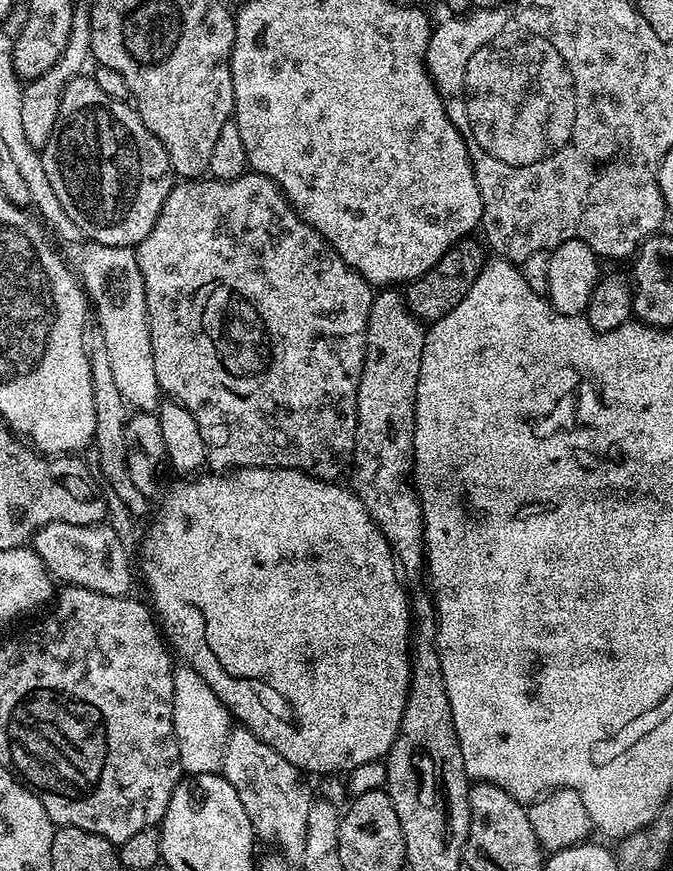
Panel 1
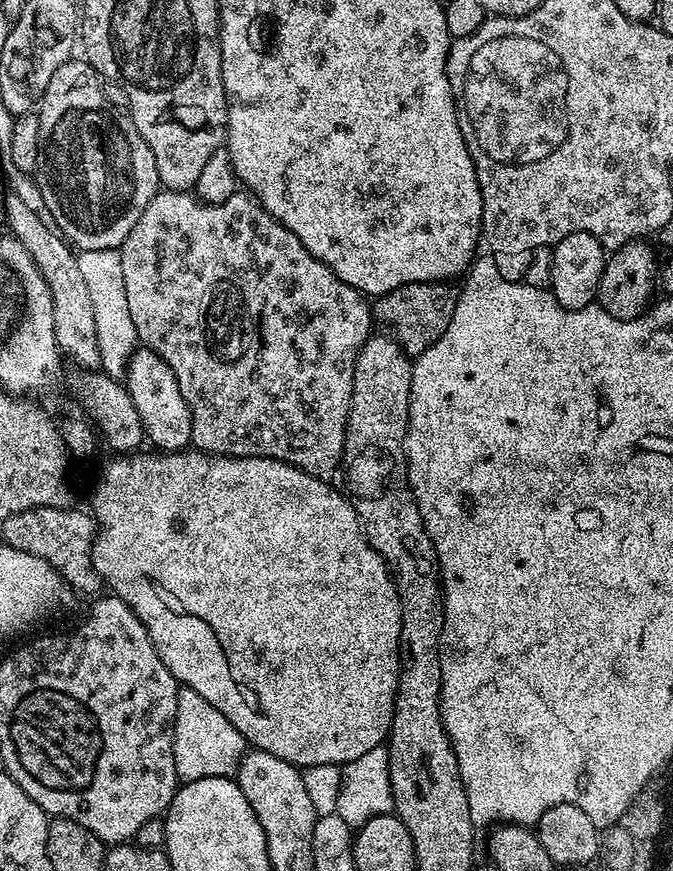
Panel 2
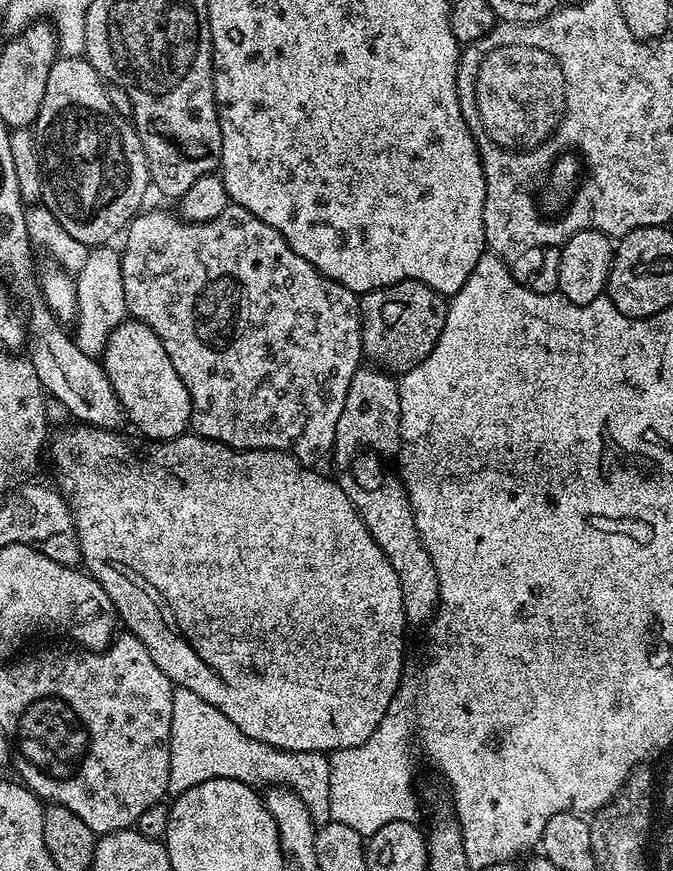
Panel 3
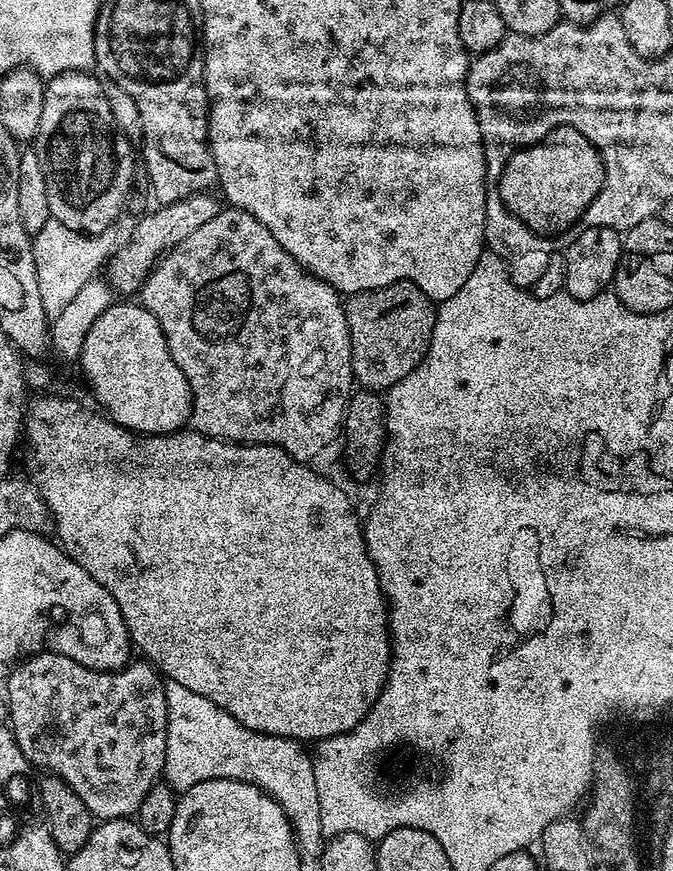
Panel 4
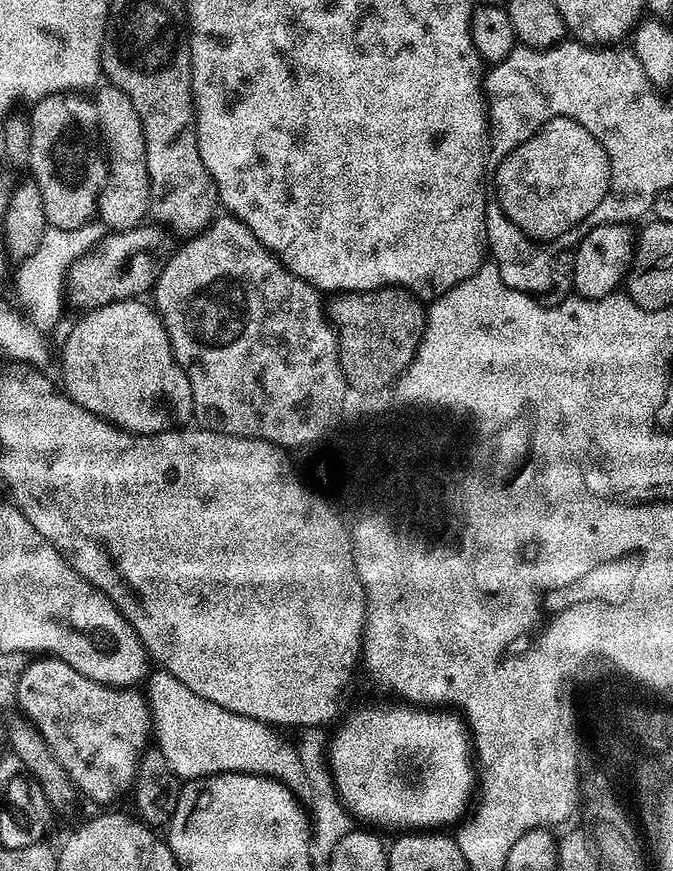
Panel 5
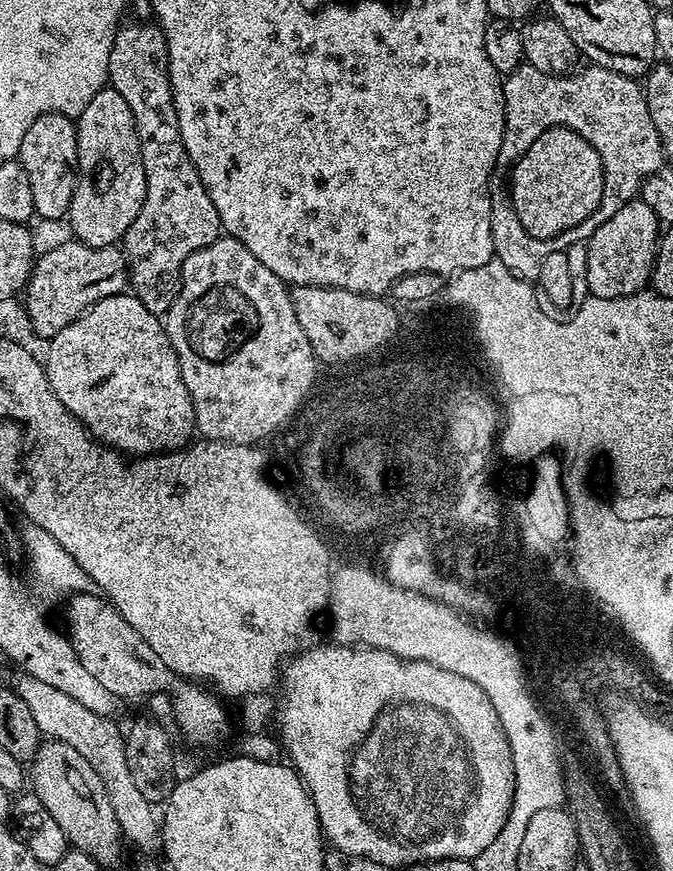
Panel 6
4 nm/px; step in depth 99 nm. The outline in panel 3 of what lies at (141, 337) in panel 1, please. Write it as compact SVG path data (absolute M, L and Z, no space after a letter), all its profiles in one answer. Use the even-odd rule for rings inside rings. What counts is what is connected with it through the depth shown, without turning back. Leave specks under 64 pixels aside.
M110 246L93 247L76 274L75 344L86 355L99 357L109 333L127 317L125 286L122 282L120 252Z

